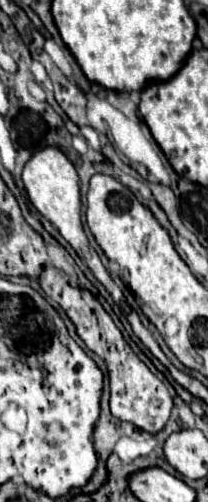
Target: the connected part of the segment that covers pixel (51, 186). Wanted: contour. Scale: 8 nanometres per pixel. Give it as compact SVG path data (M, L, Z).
M43 148L43 150L35 152L33 158L23 168L23 184L25 184L25 190L27 190L27 196L29 196L31 204L39 210L39 214L43 214L59 230L59 234L71 244L71 248L77 252L77 256L89 266L93 276L105 286L116 304L121 304L124 301L121 288L113 282L113 278L109 276L109 272L101 264L97 252L89 246L89 240L87 240L87 236L83 232L81 220L82 203L81 198L79 198L79 176L77 176L75 166L69 162L69 158L57 148Z

